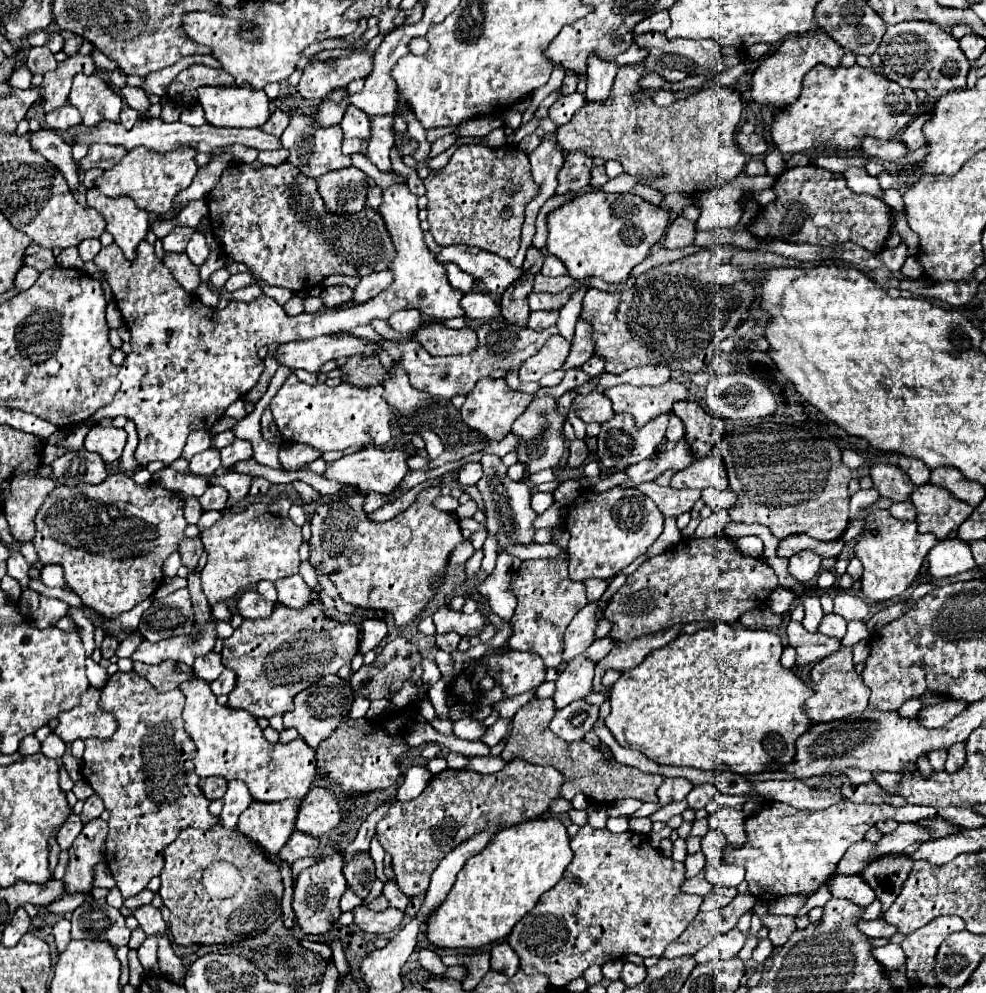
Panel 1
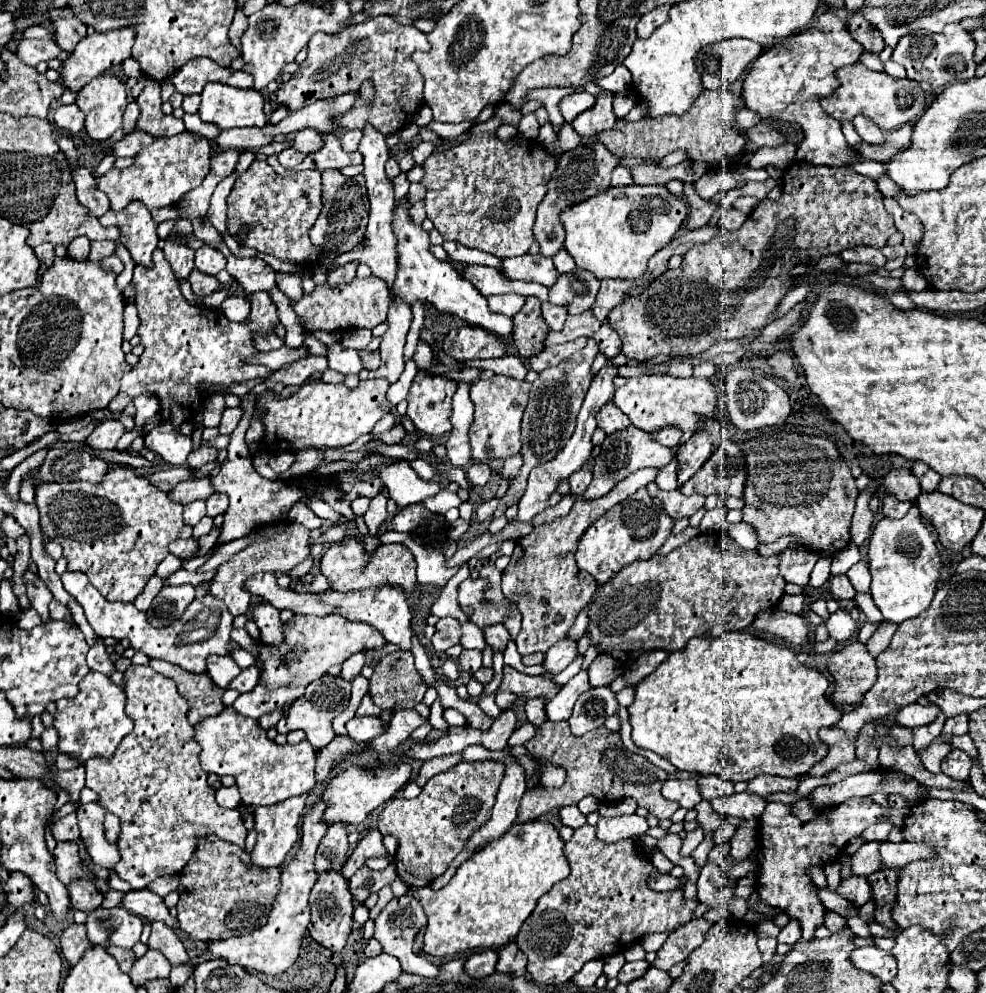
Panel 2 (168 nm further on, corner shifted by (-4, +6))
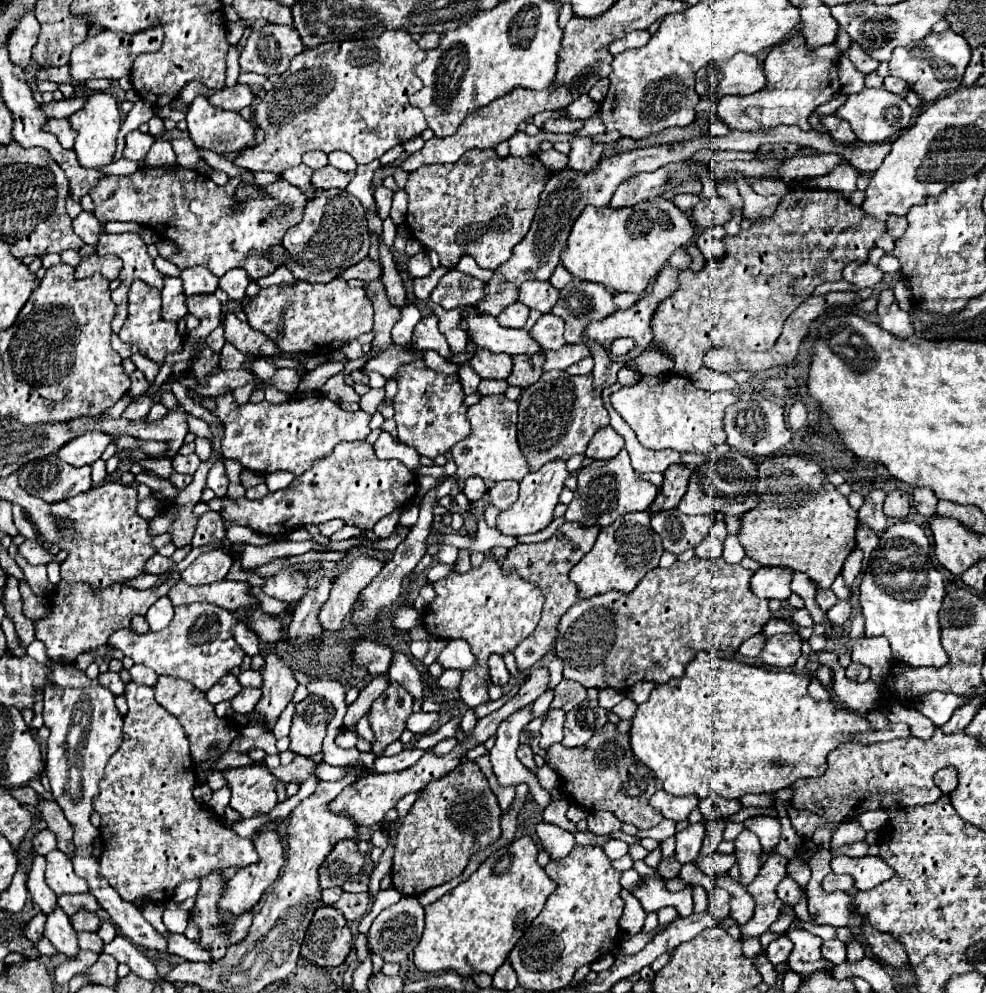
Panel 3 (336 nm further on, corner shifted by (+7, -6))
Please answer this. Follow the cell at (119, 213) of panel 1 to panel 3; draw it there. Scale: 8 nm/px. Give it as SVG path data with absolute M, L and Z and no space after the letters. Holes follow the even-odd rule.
M100 234L100 244L98 244L98 254L114 254L118 256L124 266L120 270L120 280L122 284L112 292L112 300L118 306L114 320L112 320L112 332L118 334L124 320L126 320L126 296L128 288L134 280L142 280L150 288L162 288L164 284L164 274L160 274L154 266L154 260L148 256L146 244L138 234Z

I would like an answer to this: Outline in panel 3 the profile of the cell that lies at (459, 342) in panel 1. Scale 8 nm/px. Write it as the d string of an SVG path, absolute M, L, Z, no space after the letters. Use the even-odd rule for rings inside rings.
M478 350L470 360L470 366L480 378L496 378L506 380L512 372L512 356L508 354L494 354L488 350Z

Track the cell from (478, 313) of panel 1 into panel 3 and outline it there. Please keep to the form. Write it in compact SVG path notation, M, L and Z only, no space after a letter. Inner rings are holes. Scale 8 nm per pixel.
M516 302L510 308L506 308L504 314L498 316L498 324L504 328L524 328L528 316L530 316L530 310L524 304Z

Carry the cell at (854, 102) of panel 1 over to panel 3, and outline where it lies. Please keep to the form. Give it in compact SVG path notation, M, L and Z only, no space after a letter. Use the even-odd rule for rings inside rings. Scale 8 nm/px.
M864 88L860 94L850 94L846 98L846 104L842 108L838 108L838 112L836 112L838 118L850 122L852 132L864 144L884 142L884 140L890 140L892 136L900 134L902 130L906 130L910 126L912 114L914 114L914 110L908 106L908 102L904 98L898 98L896 94L892 94L884 88Z

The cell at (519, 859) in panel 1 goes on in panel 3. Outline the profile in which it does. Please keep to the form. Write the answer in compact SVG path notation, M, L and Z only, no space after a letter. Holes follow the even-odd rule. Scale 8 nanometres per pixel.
M522 836L514 840L508 846L498 848L494 854L490 854L478 870L452 888L448 894L438 898L436 902L426 906L426 928L424 934L414 950L414 964L422 972L440 972L440 970L454 970L460 972L460 976L474 976L480 972L494 974L508 958L524 930L532 924L532 920L540 914L544 908L544 902L554 892L556 884L546 876L544 868L536 862L538 848L532 842L530 836Z

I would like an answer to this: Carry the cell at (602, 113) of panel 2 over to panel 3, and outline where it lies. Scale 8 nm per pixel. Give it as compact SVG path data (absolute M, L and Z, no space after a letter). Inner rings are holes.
M574 138L568 168L576 172L592 172L604 158L604 144L594 144L590 138Z

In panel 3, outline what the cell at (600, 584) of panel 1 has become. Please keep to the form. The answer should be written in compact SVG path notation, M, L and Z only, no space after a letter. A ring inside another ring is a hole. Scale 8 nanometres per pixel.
M552 660L550 662L550 668L548 668L548 672L550 672L550 682L548 682L548 690L554 690L560 682L562 682L562 664L560 664L560 660Z

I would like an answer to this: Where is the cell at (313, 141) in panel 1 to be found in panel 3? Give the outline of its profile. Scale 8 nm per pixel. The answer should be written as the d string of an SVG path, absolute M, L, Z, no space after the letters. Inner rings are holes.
M324 166L324 168L320 168L320 170L314 172L312 184L314 184L318 190L330 190L330 188L340 188L340 190L344 190L344 188L348 186L348 182L352 180L352 174L354 174L354 172L344 174L344 172L340 172L340 170L332 168L332 166Z

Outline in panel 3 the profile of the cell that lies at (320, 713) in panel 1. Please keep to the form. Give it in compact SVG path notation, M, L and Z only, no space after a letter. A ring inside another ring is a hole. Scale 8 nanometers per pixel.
M308 696L300 704L296 704L296 714L292 718L290 730L290 750L300 756L322 752L322 740L332 716L334 706L324 698Z

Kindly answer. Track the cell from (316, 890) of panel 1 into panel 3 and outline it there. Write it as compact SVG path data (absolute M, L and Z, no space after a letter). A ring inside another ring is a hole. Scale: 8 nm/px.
M320 906L312 924L308 926L302 956L318 968L332 968L344 964L352 950L352 930L336 908Z

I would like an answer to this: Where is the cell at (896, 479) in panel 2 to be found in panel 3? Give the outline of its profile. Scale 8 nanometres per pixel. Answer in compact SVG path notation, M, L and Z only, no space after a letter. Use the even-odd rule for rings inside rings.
M892 490L886 496L884 502L884 514L888 518L896 518L896 520L904 520L910 514L910 496L902 490Z

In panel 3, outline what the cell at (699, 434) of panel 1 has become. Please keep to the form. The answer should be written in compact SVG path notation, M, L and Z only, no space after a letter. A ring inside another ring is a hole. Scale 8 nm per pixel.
M680 466L668 468L668 472L664 472L664 484L662 484L660 496L650 506L650 514L676 508L678 502L682 500L682 496L686 494L688 478L690 478L690 470L686 466L684 468L680 468Z

